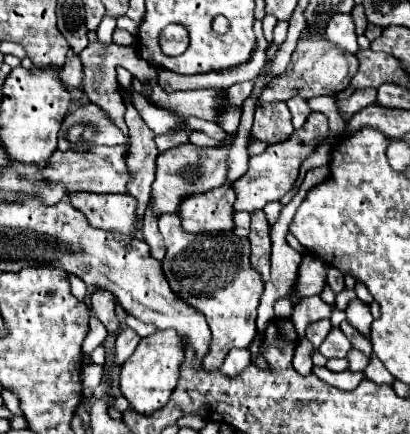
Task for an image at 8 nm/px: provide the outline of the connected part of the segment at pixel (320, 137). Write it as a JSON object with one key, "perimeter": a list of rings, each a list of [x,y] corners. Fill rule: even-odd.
{"perimeter":[[[313,111],[313,113],[307,117],[305,125],[293,133],[293,137],[289,137],[287,141],[269,145],[261,155],[253,155],[253,157],[249,159],[249,161],[251,161],[251,169],[249,169],[243,177],[239,177],[235,183],[231,183],[231,187],[233,187],[235,193],[237,193],[237,201],[235,201],[233,209],[235,209],[235,211],[255,213],[255,211],[263,209],[269,201],[279,201],[279,199],[295,185],[295,179],[297,179],[297,175],[299,175],[299,165],[301,165],[301,161],[303,161],[319,143],[323,143],[325,139],[329,139],[331,145],[337,143],[337,137],[335,137],[333,133],[329,133],[327,115]]]}

